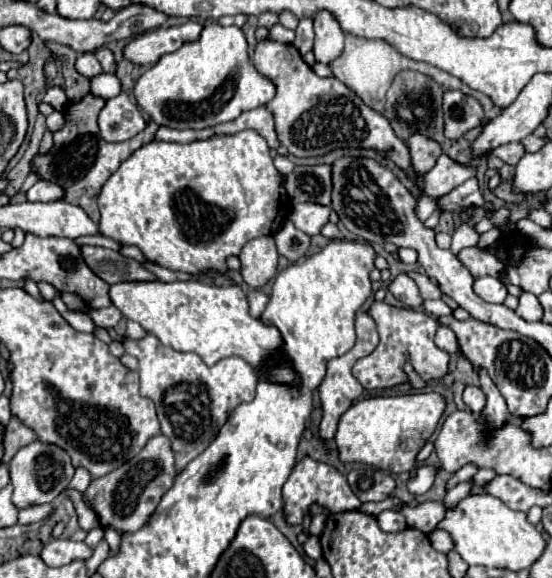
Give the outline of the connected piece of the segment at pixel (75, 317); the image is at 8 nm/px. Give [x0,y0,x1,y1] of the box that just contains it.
[53,297,95,333]

